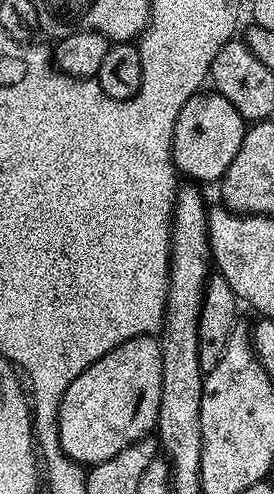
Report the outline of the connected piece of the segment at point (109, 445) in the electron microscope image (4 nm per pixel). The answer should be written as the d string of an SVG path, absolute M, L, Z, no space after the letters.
M154 335L138 336L105 354L89 370L85 370L65 390L59 411L61 446L69 458L84 466L94 466L121 454L125 446L143 439L158 425L161 406L161 350L162 343Z

